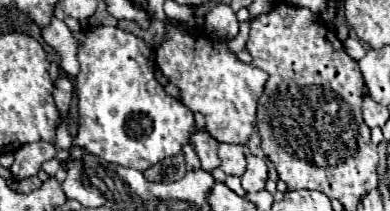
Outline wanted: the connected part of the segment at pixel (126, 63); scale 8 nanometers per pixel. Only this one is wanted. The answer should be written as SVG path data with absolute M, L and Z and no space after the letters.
M95 27L95 29L89 29L87 33L85 31L79 31L77 33L77 37L83 41L83 49L79 51L79 61L81 61L81 73L77 75L77 79L75 79L75 87L77 87L77 97L79 97L79 128L77 135L73 138L72 146L79 145L79 147L85 147L87 152L93 153L93 155L99 155L101 159L105 159L105 161L109 161L109 163L117 163L117 165L123 165L123 167L133 167L133 169L137 169L137 171L145 171L147 167L151 167L151 165L155 165L155 163L159 163L161 159L165 159L165 157L173 157L173 155L177 155L177 153L181 153L181 149L183 149L183 145L191 145L193 149L195 149L195 153L197 153L197 157L199 157L199 161L201 161L201 169L203 171L213 171L215 167L219 167L221 165L221 159L219 159L219 155L217 155L217 141L207 133L207 131L199 131L199 129L193 129L193 113L179 101L179 99L175 99L175 97L171 97L171 95L167 95L165 93L165 89L157 83L157 79L155 79L155 57L151 48L149 48L143 39L139 39L139 37L135 37L135 35L131 35L131 33L125 33L123 29L119 29L119 27Z

